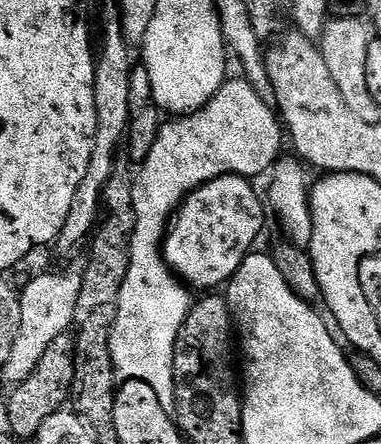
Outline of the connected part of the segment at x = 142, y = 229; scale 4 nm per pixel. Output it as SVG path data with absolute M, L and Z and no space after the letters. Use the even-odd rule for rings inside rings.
M245 77L231 78L212 96L204 108L193 114L183 114L162 124L155 144L146 159L137 167L138 175L132 178L134 196L134 231L130 233L130 267L121 285L117 301L117 316L110 330L109 350L112 354L114 377L119 383L140 382L148 384L165 410L173 411L174 360L176 336L184 324L192 305L191 291L172 273L162 256L162 243L168 223L188 195L224 174L251 176L261 170L269 171L283 153L284 130L271 105L251 88Z

